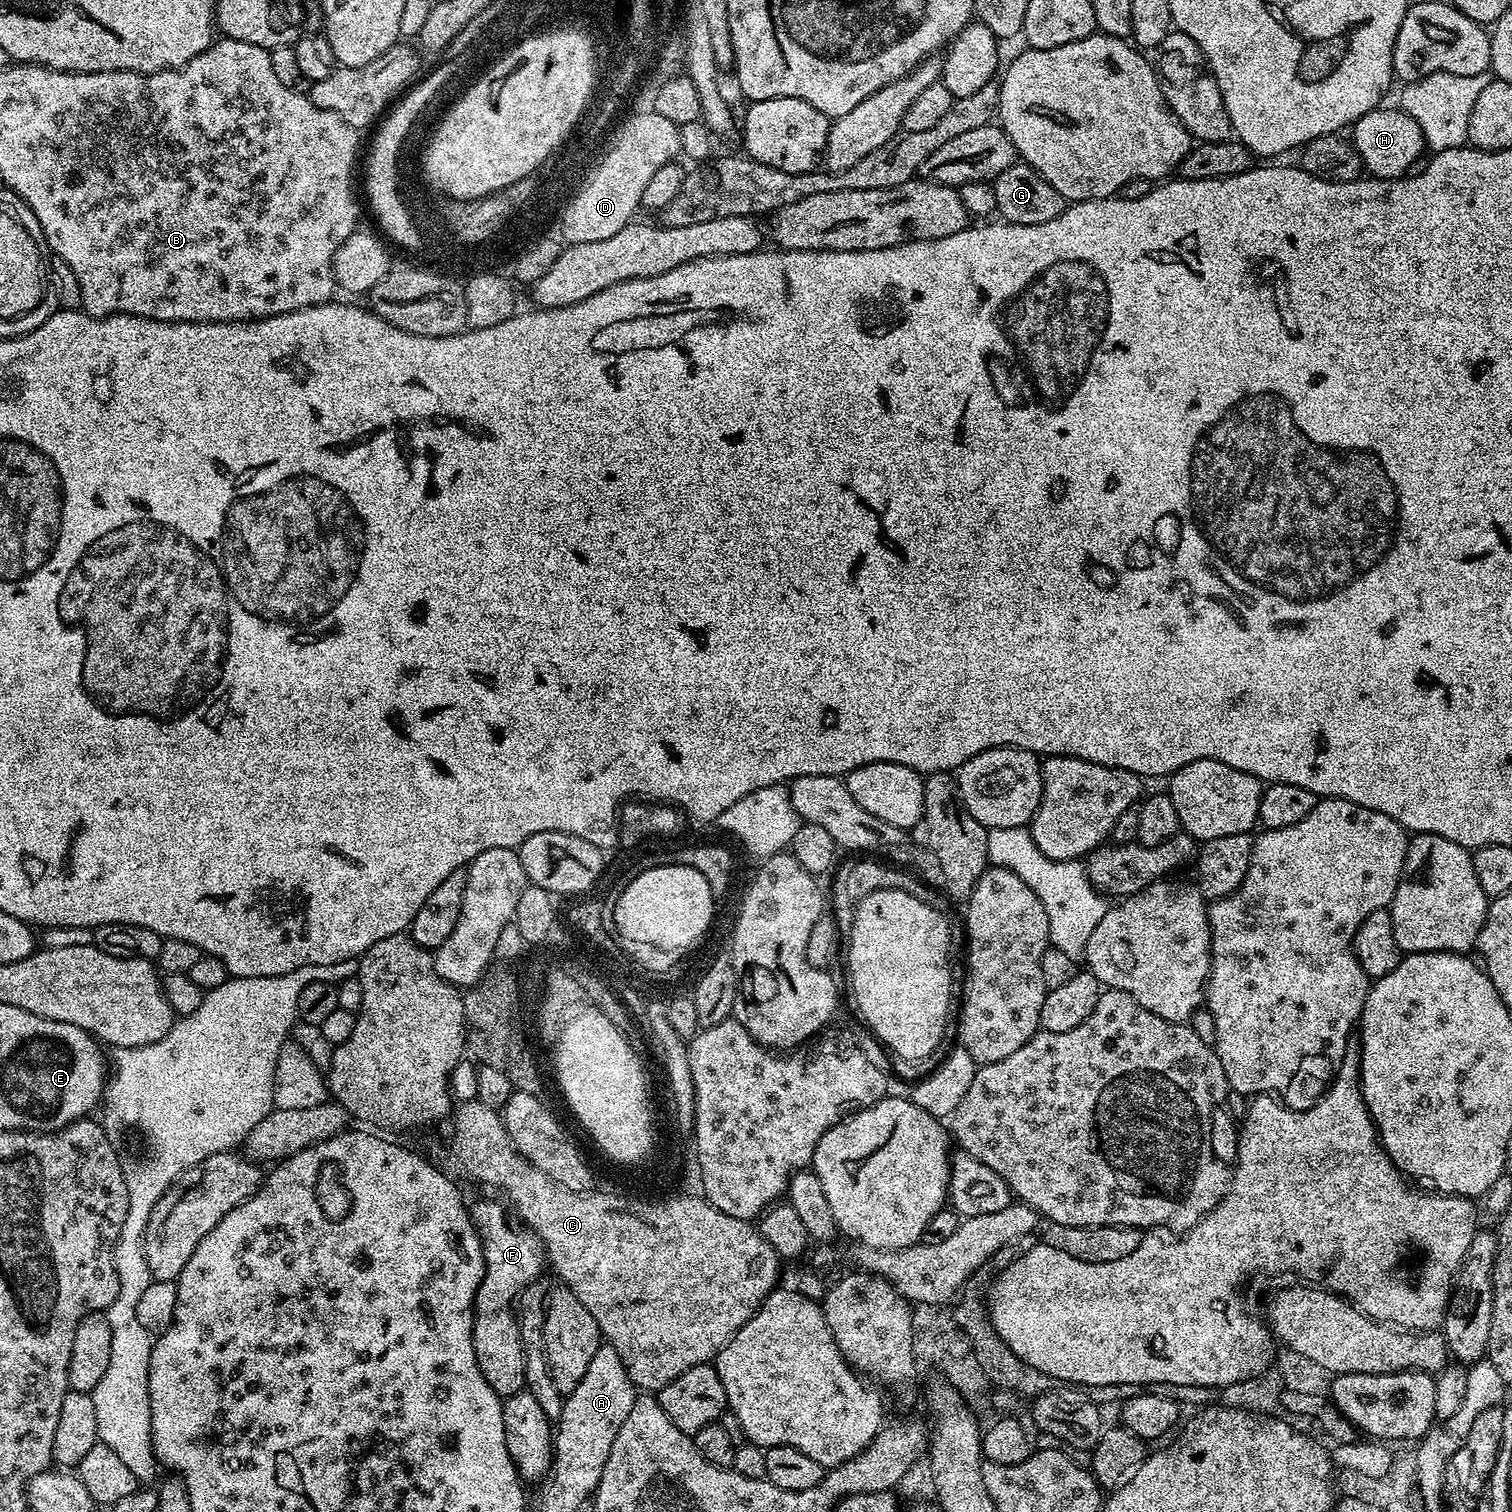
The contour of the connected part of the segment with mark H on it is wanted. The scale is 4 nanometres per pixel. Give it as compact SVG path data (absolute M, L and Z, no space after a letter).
M1399 107L1371 108L1362 118L1358 118L1350 128L1352 145L1358 150L1365 169L1377 180L1399 180L1417 167L1416 159L1426 152L1424 135L1418 130L1418 122L1410 118Z

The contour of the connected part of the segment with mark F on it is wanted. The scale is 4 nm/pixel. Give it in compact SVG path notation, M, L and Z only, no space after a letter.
M480 1200L476 1205L471 1205L470 1215L472 1224L476 1227L477 1232L480 1234L480 1245L484 1248L484 1277L480 1283L479 1290L476 1291L476 1302L474 1305L474 1315L472 1318L472 1341L474 1342L474 1354L478 1358L478 1366L482 1370L482 1378L486 1378L486 1382L490 1382L490 1390L494 1390L501 1398L507 1398L525 1391L524 1387L524 1347L520 1341L520 1325L518 1323L517 1313L514 1311L514 1305L517 1303L518 1297L529 1284L537 1279L536 1276L543 1268L546 1268L546 1253L544 1245L540 1243L539 1236L535 1232L529 1230L527 1227L519 1226L515 1228L514 1225L508 1221L508 1216L504 1213L504 1208L500 1204L495 1204L492 1200Z

